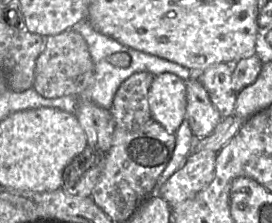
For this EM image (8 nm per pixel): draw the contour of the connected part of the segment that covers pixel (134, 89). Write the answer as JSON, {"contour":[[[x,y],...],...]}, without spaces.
{"contour":[[[137,72],[119,86],[109,109],[116,129],[135,132],[152,120],[148,93],[154,76],[149,72]]]}

